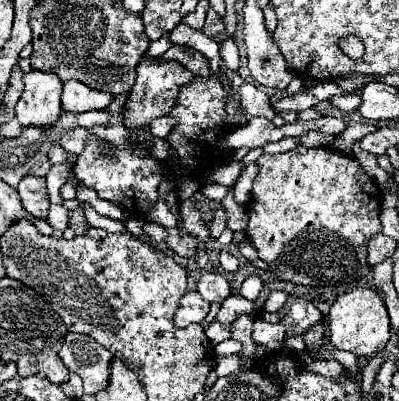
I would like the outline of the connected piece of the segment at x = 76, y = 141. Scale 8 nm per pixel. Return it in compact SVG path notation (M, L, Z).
M75 128L75 130L67 132L67 134L63 134L59 144L65 148L67 154L79 154L83 150L83 146L85 146L87 136L89 136L89 132L85 128Z

